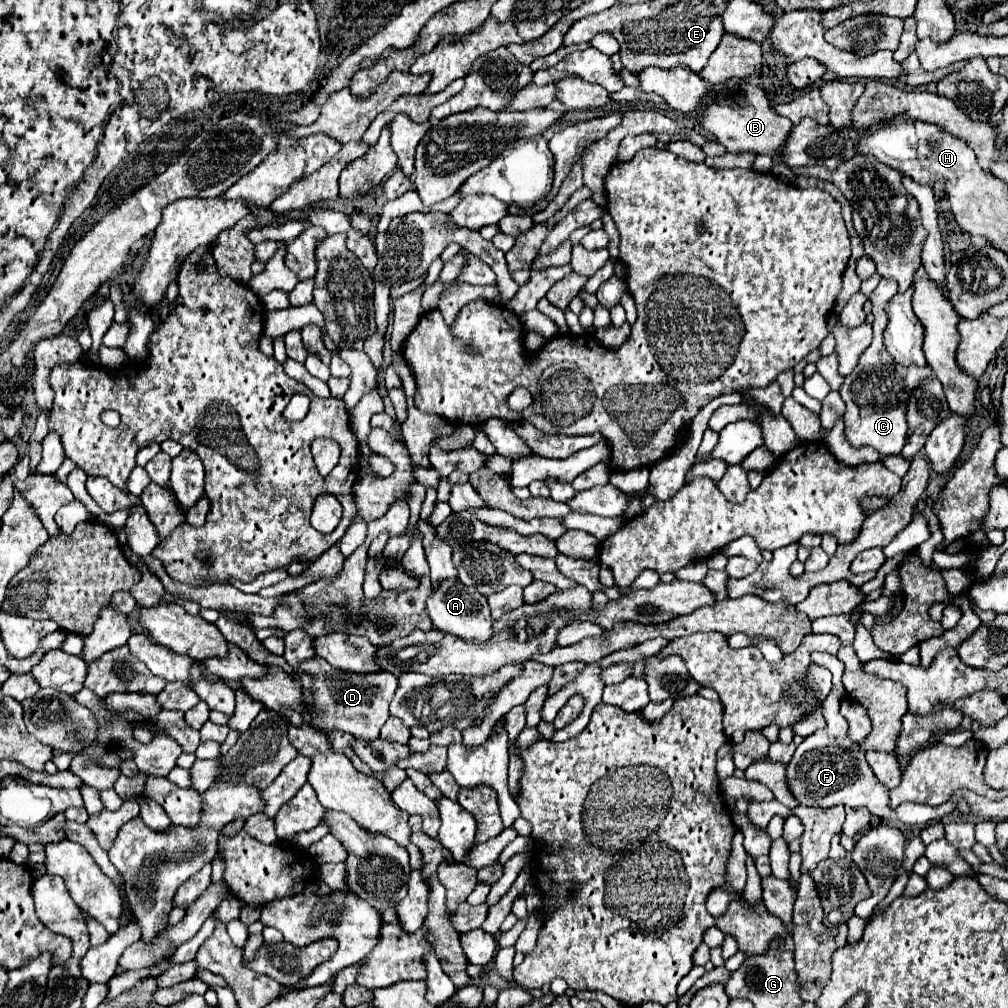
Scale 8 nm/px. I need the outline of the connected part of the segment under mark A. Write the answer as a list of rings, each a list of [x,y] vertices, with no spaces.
[[[445,580],[427,600],[427,614],[435,628],[441,632],[451,632],[471,644],[485,644],[493,636],[493,618],[487,604],[487,598],[475,592],[475,588],[467,588],[461,580]]]

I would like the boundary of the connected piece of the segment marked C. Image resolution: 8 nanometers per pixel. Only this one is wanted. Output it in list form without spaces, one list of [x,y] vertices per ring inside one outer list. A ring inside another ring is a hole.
[[[881,280],[879,286],[873,290],[869,300],[873,302],[873,342],[871,346],[861,354],[859,364],[855,370],[845,378],[839,394],[843,402],[847,404],[843,422],[845,422],[845,436],[851,446],[873,446],[883,458],[891,454],[899,454],[905,436],[907,436],[907,420],[905,420],[905,408],[911,388],[917,388],[925,378],[933,376],[931,368],[915,368],[915,366],[901,366],[897,364],[883,346],[883,330],[887,328],[887,312],[885,306],[891,300],[891,296],[897,294],[897,282],[895,280]],[[893,390],[893,404],[885,404],[887,394]]]

